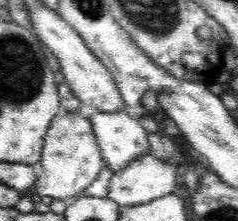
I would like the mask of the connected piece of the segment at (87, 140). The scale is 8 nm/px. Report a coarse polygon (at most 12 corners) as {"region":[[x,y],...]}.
{"region":[[79,112],[51,120],[33,190],[70,202],[99,176],[103,155]]}

